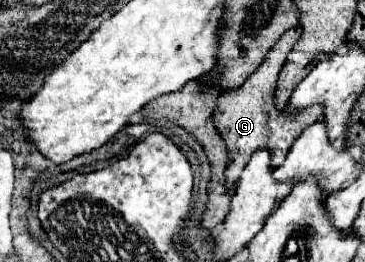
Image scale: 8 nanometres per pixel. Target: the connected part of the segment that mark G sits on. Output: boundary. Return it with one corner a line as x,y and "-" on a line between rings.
300,26
284,32
282,38
278,40
278,44
266,54
264,62
256,68
256,72
252,76
248,76
248,80
240,88
224,90
216,102
214,122
228,146
228,158
230,158
228,170
226,170
226,186
232,186
240,178
240,172
244,170
246,162
250,160
252,152
258,148
268,148
272,152
272,166
280,166
286,160
286,154
292,148
292,144
296,142
296,138
302,134
302,130
306,126
314,124
316,120
320,120
320,112
324,112
320,108
320,104
316,104
312,108
304,108
304,112
276,110
276,100
274,100
276,80
278,80
280,68
282,68
288,52
292,50
292,46
296,44
298,38
300,38

